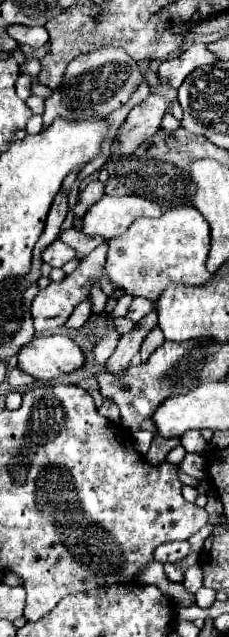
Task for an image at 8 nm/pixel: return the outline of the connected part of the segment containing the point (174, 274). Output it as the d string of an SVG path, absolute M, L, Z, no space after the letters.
M174 205L158 219L140 217L124 235L110 239L106 275L110 283L116 283L122 291L134 297L146 297L156 301L164 287L172 281L190 285L206 283L212 273L206 269L210 251L210 227L206 219L188 205Z

